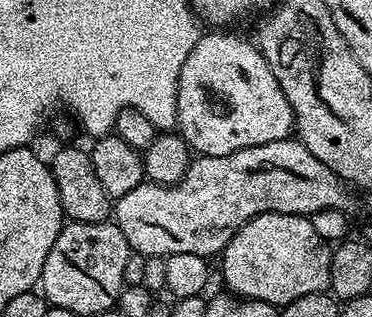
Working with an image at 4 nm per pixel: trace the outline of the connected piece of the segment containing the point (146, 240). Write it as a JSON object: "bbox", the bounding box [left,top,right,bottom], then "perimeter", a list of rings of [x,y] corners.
{"bbox":[115,137,354,257],"perimeter":[[[290,137],[279,141],[267,141],[267,145],[251,145],[247,149],[227,153],[223,157],[202,155],[194,158],[185,176],[170,187],[161,183],[143,182],[131,189],[131,193],[116,196],[115,222],[136,254],[148,257],[195,253],[213,257],[224,251],[236,231],[256,215],[278,211],[288,215],[312,217],[323,209],[349,213],[353,207],[352,193],[354,194],[345,180],[340,179],[331,169],[327,169],[327,165],[323,165],[319,157],[311,154],[307,145],[303,145],[296,137]]]}

